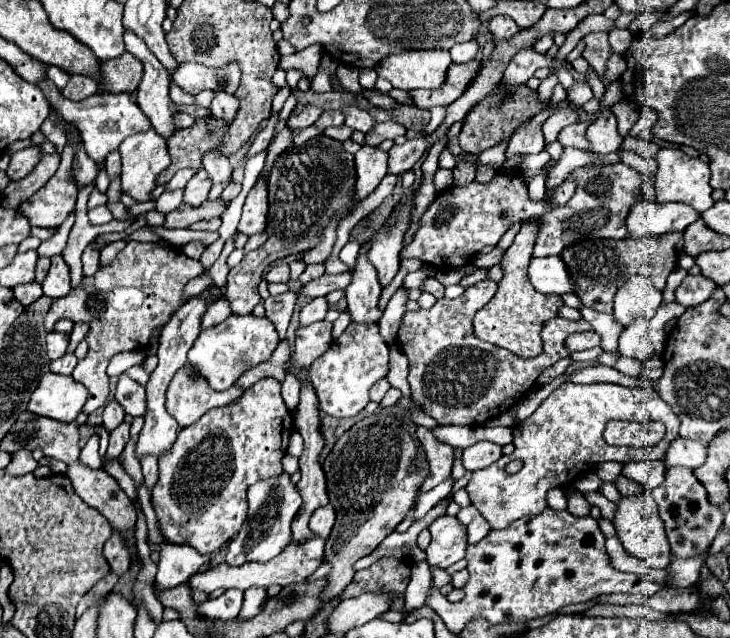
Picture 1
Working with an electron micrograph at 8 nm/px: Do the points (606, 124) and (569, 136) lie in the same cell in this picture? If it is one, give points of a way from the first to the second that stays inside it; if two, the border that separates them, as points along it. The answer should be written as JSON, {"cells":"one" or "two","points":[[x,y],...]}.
{"cells":"two","points":[[589,124],[588,129],[585,131],[585,137],[588,139],[588,142],[590,143],[591,151]]}

